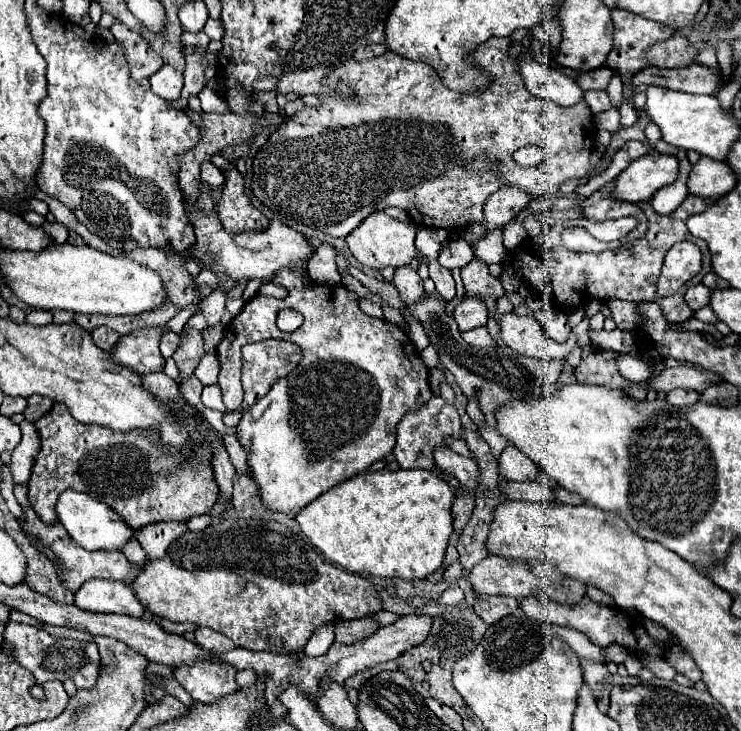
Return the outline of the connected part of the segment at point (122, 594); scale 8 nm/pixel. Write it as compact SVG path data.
M88 580L74 592L74 606L88 612L112 612L112 614L128 614L140 618L146 610L138 600L134 600L134 592L130 592L130 584L126 582L108 582L108 580Z

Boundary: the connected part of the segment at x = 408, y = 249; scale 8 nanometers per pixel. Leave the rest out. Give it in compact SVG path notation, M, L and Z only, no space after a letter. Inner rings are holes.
M372 212L366 220L360 222L360 226L350 232L346 236L348 248L354 254L354 258L372 268L372 270L380 270L384 266L392 266L392 268L400 268L400 266L408 266L412 262L412 258L416 256L416 246L414 246L414 238L416 238L416 226L412 222L402 222L402 220L394 220L390 216L386 216L384 212Z

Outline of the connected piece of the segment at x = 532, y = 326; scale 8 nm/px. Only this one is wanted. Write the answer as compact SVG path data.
M512 312L504 314L500 320L500 330L506 346L536 360L556 360L564 364L568 354L577 347L577 337L576 344L574 338L563 344L552 342L532 316L516 316Z

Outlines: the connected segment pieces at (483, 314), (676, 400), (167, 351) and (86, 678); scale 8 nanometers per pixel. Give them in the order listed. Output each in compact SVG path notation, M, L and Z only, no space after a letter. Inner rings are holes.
M464 298L454 308L454 318L458 322L460 332L466 332L466 330L484 326L488 322L488 308L478 298Z
M682 388L674 390L674 392L668 392L666 394L666 402L672 404L674 408L682 408L682 406L690 406L698 400L698 392L684 392Z
M168 332L162 336L162 342L160 342L160 352L164 358L170 358L180 346L180 334L176 332Z
M90 662L74 674L74 684L76 688L92 688L96 684L96 678L98 678L98 664Z

